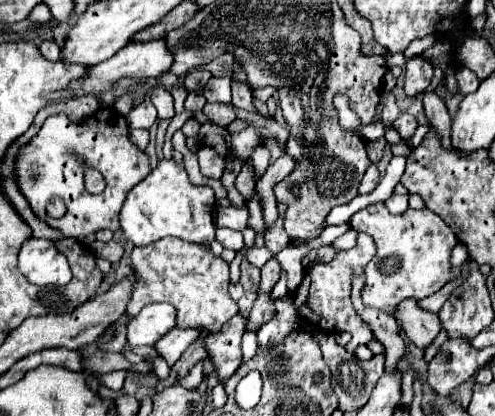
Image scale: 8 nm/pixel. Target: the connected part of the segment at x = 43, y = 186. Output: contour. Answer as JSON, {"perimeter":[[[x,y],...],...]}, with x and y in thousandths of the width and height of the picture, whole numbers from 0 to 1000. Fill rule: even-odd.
{"perimeter":[[[208,262],[168,286],[164,296],[139,291],[131,276],[103,276],[91,286],[83,315],[55,344],[34,377],[34,435],[38,454],[55,474],[63,502],[79,526],[99,536],[99,546],[123,555],[131,570],[168,575],[200,550],[240,550],[240,502],[253,483],[257,459],[293,430],[305,411],[301,377],[261,334],[257,286],[232,262]],[[156,368],[168,387],[208,416],[216,450],[204,469],[176,464],[168,445],[168,406],[160,387],[143,373]],[[107,478],[123,478],[135,512],[123,526],[95,517],[91,493]]]}

